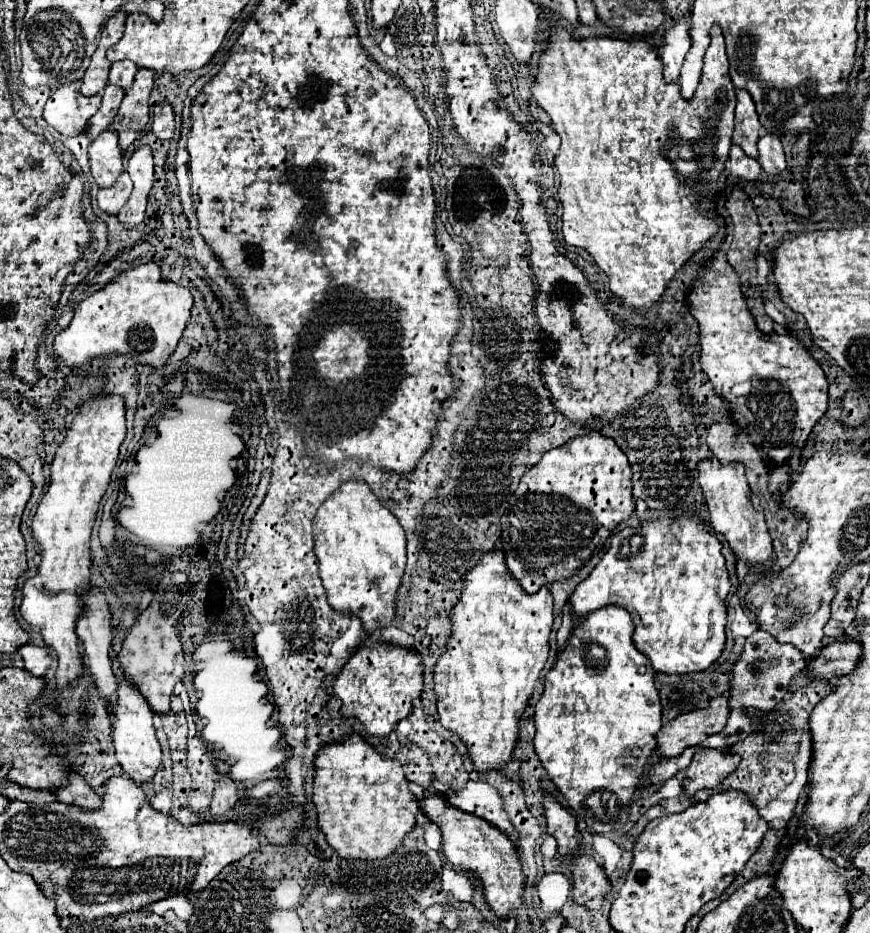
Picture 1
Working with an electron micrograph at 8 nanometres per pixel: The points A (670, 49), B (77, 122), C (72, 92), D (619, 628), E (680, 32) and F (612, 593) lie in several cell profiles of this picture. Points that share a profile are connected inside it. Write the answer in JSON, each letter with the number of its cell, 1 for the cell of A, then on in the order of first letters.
{"A":1,"B":2,"C":2,"D":3,"E":1,"F":4}

